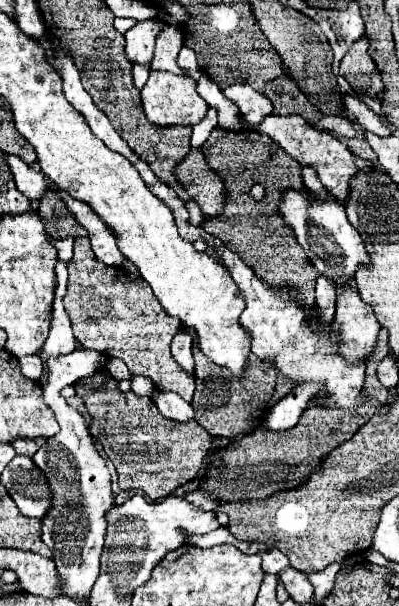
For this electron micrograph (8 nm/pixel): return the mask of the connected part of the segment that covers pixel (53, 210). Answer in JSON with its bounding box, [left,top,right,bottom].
[39,191,87,239]

